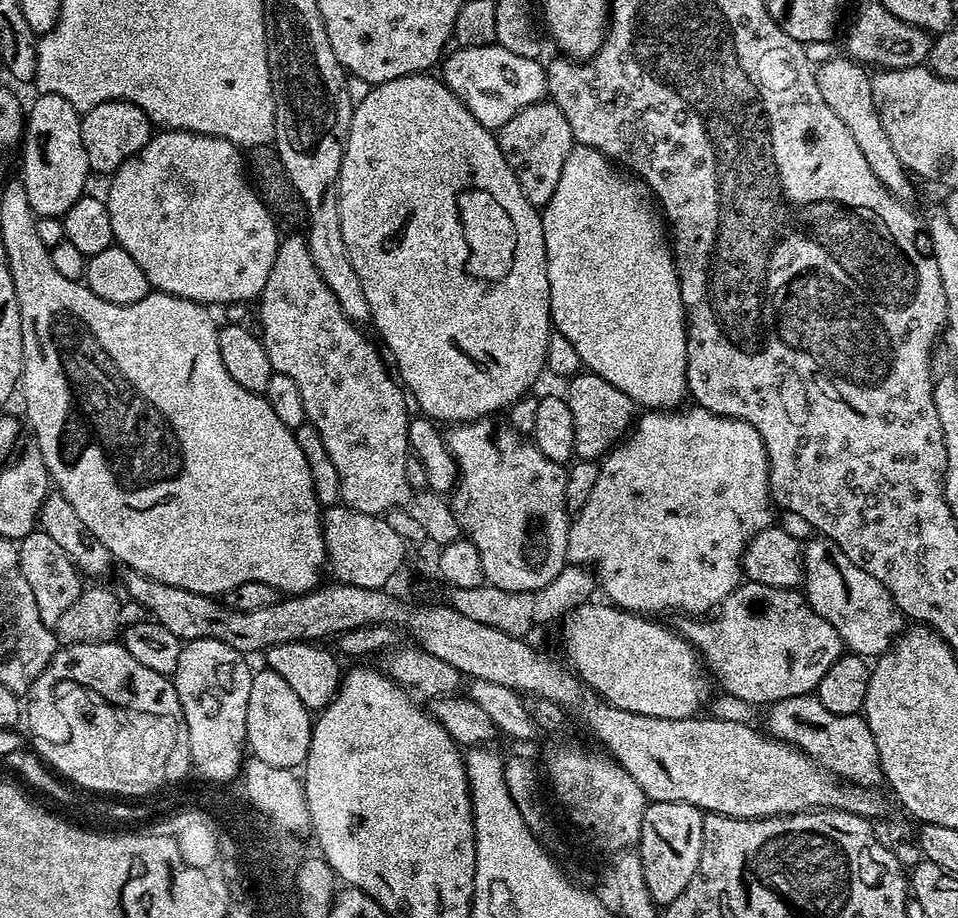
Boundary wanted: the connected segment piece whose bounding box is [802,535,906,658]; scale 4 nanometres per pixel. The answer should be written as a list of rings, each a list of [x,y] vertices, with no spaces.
[[[817,535],[809,539],[802,548],[804,570],[802,573],[802,595],[813,608],[842,638],[849,653],[865,658],[875,658],[887,650],[900,635],[906,617],[894,598],[878,582],[870,578],[866,570],[854,566],[846,554],[828,537]]]

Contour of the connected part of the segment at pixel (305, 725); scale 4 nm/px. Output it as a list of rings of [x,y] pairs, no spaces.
[[[267,666],[261,667],[261,672],[253,671],[250,682],[250,702],[246,702],[246,734],[248,735],[247,747],[255,759],[266,762],[270,766],[299,769],[308,758],[313,723],[313,713],[306,706],[302,706],[298,694],[294,694],[294,690],[286,683],[286,678],[282,678],[282,674],[274,674],[274,670],[270,670]]]

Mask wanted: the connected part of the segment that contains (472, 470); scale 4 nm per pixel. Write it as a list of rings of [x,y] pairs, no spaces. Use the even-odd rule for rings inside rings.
[[[499,419],[470,420],[447,429],[448,449],[456,457],[459,472],[450,503],[456,521],[478,550],[478,558],[482,558],[485,581],[510,592],[533,592],[554,582],[566,566],[570,523],[566,504],[567,471],[565,465],[546,458],[531,439],[516,432],[507,422],[499,424],[496,420]]]

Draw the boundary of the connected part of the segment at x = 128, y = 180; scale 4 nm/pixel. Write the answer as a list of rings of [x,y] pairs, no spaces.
[[[160,130],[145,148],[111,173],[106,203],[112,238],[142,266],[149,289],[205,306],[227,306],[259,297],[266,278],[270,278],[270,266],[274,266],[282,236],[276,233],[277,221],[245,175],[246,160],[240,152],[226,138]]]

